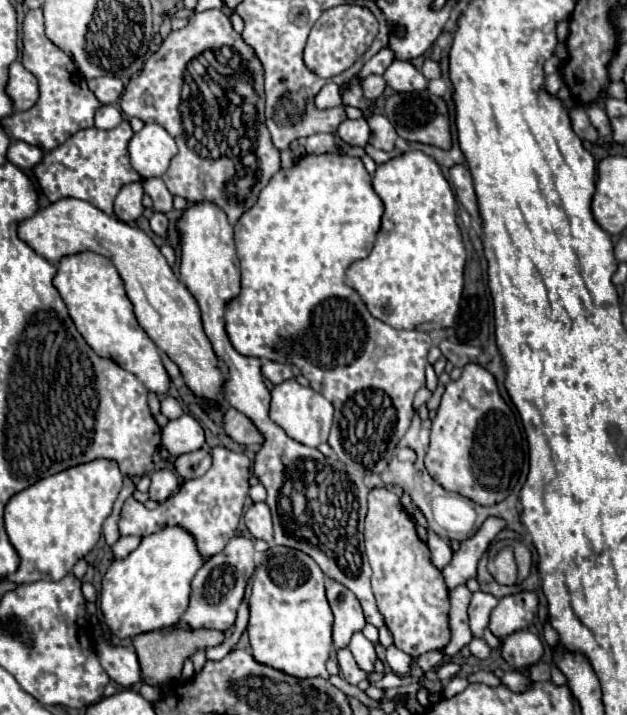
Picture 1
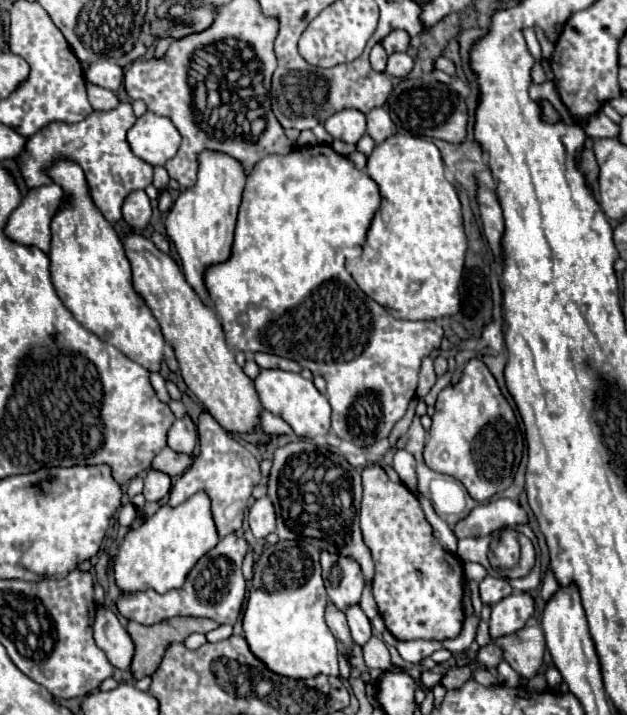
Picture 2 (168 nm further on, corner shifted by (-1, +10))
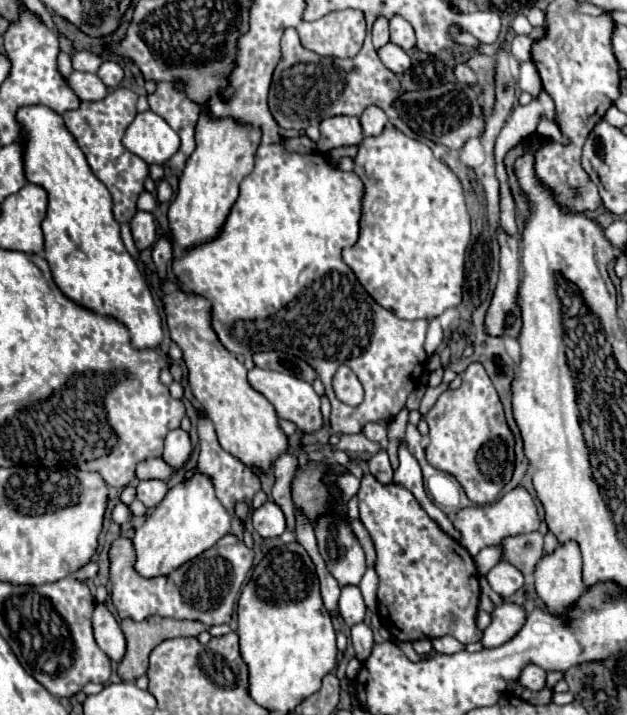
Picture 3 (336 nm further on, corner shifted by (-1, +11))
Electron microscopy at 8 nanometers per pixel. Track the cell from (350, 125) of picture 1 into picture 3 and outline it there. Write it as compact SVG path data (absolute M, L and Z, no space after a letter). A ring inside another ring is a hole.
M332 116L322 120L320 124L320 140L318 140L318 150L320 152L330 152L332 148L338 146L350 146L350 144L360 144L364 140L360 120L354 116Z

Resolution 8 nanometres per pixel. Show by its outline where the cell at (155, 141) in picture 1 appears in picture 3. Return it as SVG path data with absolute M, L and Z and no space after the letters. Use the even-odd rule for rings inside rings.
M146 110L132 120L122 144L146 164L164 164L180 148L180 138L162 116Z

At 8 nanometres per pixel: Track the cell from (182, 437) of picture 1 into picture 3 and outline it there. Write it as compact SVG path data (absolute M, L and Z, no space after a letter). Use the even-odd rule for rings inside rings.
M182 428L170 430L166 436L166 444L164 444L164 454L162 458L168 460L168 464L172 464L172 468L182 468L188 460L192 452L192 444L190 444L190 436L188 432L184 432Z

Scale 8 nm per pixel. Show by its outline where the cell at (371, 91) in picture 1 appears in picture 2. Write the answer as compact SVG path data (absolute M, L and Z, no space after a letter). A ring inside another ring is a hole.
M376 43L372 47L372 51L370 51L370 63L372 63L372 67L376 71L384 71L386 69L386 59L388 59L388 55L386 55L382 43Z

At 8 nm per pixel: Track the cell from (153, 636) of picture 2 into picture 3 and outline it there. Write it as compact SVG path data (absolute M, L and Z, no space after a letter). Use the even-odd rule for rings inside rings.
M150 616L148 620L142 620L142 622L134 622L134 620L126 618L126 620L122 620L120 626L126 636L126 656L122 658L122 662L118 666L118 676L128 682L134 682L142 674L146 674L148 656L160 642L164 642L168 638L178 638L178 636L198 636L200 632L208 630L208 626L198 620L176 620L176 618L160 618L160 616Z

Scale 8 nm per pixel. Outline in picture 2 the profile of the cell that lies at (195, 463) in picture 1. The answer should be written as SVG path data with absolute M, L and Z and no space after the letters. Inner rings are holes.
M164 447L154 457L154 461L152 461L150 467L156 469L156 471L166 473L170 477L180 477L186 471L186 467L190 467L190 465L192 465L192 455L182 455L182 453L172 451L170 447Z

